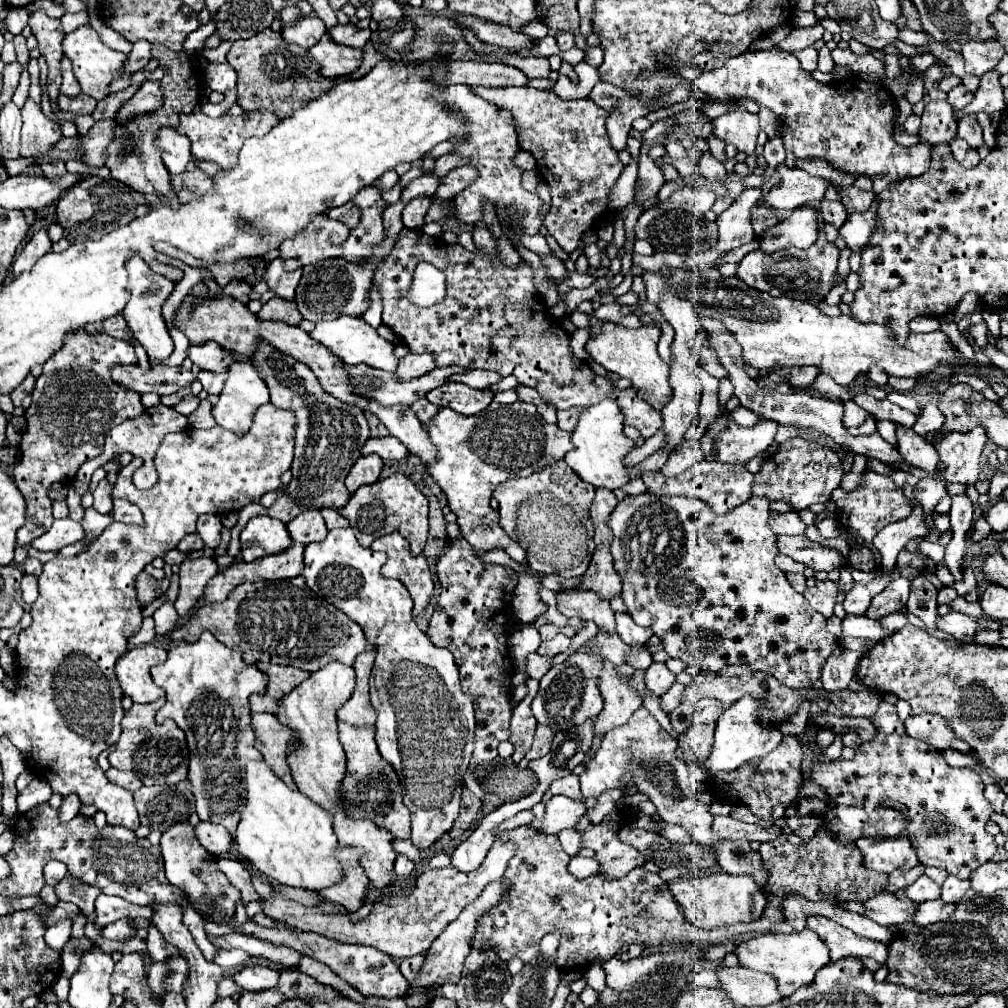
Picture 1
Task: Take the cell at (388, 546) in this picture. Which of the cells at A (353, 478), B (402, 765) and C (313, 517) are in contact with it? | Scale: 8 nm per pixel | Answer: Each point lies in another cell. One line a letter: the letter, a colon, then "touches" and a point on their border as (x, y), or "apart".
A: apart
B: touches (394, 578)
C: apart

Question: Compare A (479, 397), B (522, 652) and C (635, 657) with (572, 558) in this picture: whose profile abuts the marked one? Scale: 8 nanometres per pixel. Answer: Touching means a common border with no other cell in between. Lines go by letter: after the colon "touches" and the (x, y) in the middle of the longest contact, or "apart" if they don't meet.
A: apart
B: apart
C: apart

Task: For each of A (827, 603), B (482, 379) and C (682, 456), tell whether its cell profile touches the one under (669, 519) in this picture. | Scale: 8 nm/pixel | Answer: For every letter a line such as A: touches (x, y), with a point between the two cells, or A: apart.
A: touches (813, 607)
B: apart
C: apart

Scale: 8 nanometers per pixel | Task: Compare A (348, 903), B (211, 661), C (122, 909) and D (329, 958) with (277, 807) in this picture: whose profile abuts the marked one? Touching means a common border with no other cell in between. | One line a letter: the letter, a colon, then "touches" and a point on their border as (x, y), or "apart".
A: touches (344, 871)
B: touches (245, 794)
C: apart
D: apart

